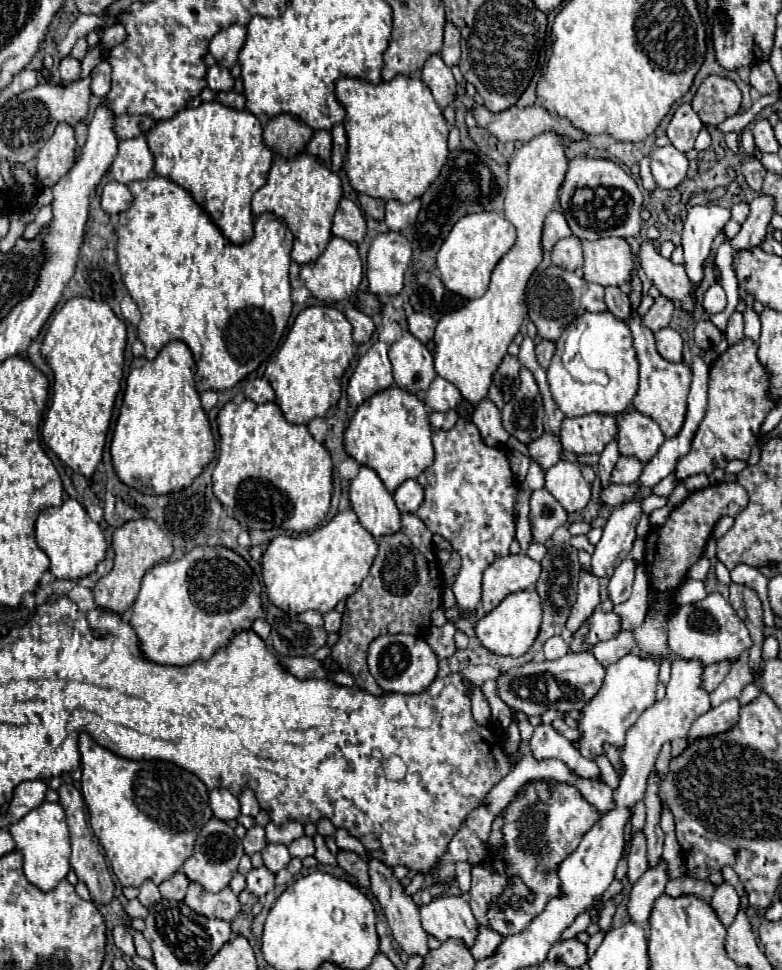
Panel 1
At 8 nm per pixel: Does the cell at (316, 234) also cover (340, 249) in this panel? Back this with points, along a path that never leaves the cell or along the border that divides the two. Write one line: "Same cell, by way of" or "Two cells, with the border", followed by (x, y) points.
Two cells, with the border (300, 265), (317, 260), (332, 237)

